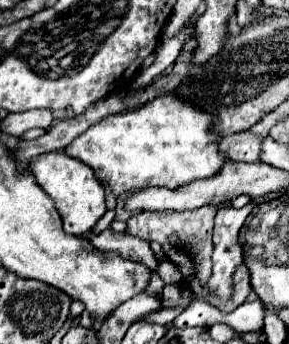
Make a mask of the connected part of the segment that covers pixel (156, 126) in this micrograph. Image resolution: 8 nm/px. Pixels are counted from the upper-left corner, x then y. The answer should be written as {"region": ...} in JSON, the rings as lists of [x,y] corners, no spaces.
{"region":[[[175,93],[161,95],[133,111],[101,119],[73,139],[65,153],[91,165],[97,179],[107,181],[117,197],[147,185],[177,189],[191,181],[209,179],[227,161],[227,155],[219,151],[215,115],[201,111]]]}

